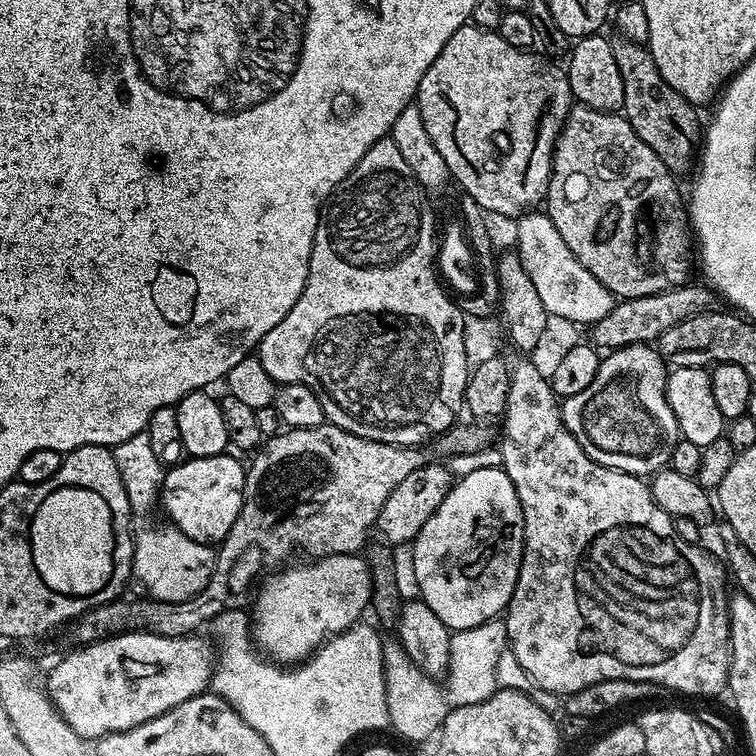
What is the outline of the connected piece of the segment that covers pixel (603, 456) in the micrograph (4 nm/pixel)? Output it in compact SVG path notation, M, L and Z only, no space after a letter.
M631 344L609 351L601 359L598 374L594 374L594 382L590 382L590 386L586 386L582 394L563 397L560 415L564 418L564 425L594 462L641 478L651 477L671 461L676 441L681 439L674 410L670 410L670 402L664 396L668 374L664 359L652 344Z

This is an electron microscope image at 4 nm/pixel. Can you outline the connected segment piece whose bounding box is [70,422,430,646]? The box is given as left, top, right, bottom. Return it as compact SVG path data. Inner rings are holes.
M327 422L313 428L290 428L281 433L273 440L265 439L259 451L252 456L252 468L250 464L244 478L244 505L234 526L230 526L230 534L226 534L222 541L224 556L223 552L217 555L212 577L206 587L180 604L151 598L132 600L127 604L124 598L117 598L109 604L91 608L71 621L70 629L77 645L95 644L97 640L118 636L122 632L153 632L166 638L190 636L199 633L200 627L203 624L205 627L218 614L244 608L253 599L254 589L261 579L260 572L271 574L277 571L287 561L284 559L291 554L292 548L301 548L308 558L359 553L369 543L368 531L371 528L373 531L379 521L386 498L394 494L406 474L414 474L416 468L430 460L427 447L374 442Z

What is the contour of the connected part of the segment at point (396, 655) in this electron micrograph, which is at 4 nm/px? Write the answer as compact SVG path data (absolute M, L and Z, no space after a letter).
M497 618L494 620L488 620L486 623L483 623L482 626L476 627L468 627L466 630L452 632L452 638L450 642L450 658L451 662L448 664L448 671L445 673L444 682L446 682L444 688L442 688L439 684L440 682L431 676L425 675L420 668L417 667L415 663L413 663L412 659L405 653L404 648L401 648L399 643L396 642L388 642L384 645L384 677L386 678L386 692L387 692L387 702L388 702L388 719L389 725L406 740L410 742L422 742L428 739L431 735L432 737L443 727L443 723L445 720L446 714L452 709L457 708L458 706L464 705L478 705L486 700L486 698L490 698L493 694L499 691L499 680L497 678L497 666L498 662L501 660L501 655L504 651L507 651L508 648L508 631L506 630L505 622L502 618Z

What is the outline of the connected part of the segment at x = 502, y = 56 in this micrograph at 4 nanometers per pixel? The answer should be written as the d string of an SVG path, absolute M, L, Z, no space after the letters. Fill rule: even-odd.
M471 22L464 24L454 34L450 34L450 42L442 46L442 54L434 58L434 62L422 74L420 89L416 91L415 105L421 110L422 121L425 122L426 133L434 146L438 148L439 154L449 168L449 174L453 181L460 183L461 193L465 197L473 199L485 213L493 212L496 216L512 216L519 218L524 213L533 211L537 206L545 203L548 194L548 183L552 177L552 154L556 151L556 139L564 129L564 123L568 117L569 110L574 107L570 82L567 71L556 64L551 64L544 56L535 56L535 51L527 48L515 48L506 42L506 38L500 36L499 31L490 28L480 28Z

